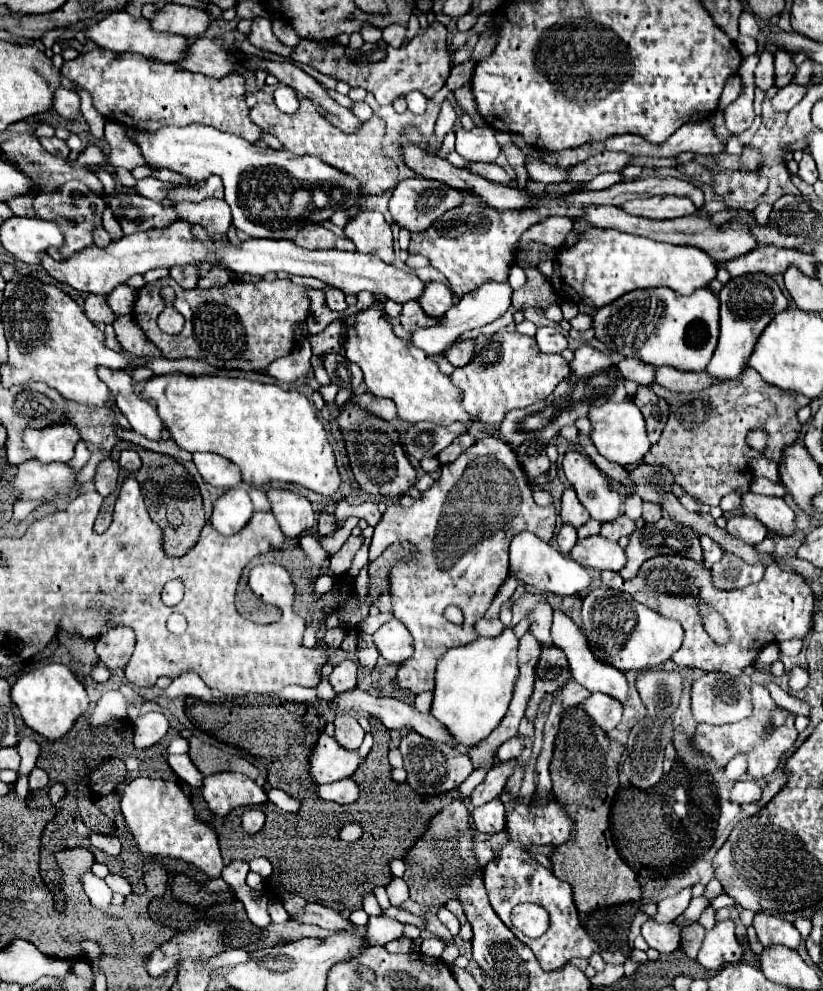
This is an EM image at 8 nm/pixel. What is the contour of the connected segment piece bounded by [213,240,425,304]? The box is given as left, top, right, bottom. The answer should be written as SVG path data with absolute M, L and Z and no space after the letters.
M249 240L241 246L215 246L217 258L227 264L237 274L257 274L263 276L267 272L287 272L297 276L313 276L325 284L339 288L343 294L357 294L361 290L369 290L373 294L383 294L399 304L409 300L417 300L423 294L425 282L409 272L395 268L393 264L385 264L381 258L361 252L343 252L343 250L307 250L295 246L291 240Z

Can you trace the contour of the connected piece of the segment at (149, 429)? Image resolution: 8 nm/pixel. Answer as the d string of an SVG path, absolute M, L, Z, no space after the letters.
M99 368L99 378L107 384L111 394L115 396L115 404L121 414L129 420L131 428L149 440L159 440L163 422L155 410L133 386L133 378L127 372L113 374L107 368Z

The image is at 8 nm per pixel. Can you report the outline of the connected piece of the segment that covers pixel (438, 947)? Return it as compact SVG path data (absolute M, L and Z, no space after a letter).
M428 938L423 940L423 954L440 958L445 944L438 938Z

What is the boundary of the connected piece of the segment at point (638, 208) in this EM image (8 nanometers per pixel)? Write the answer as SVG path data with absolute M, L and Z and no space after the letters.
M651 196L651 198L637 198L623 202L619 206L627 214L653 218L653 220L667 220L667 218L681 218L693 214L697 208L689 198L675 198L675 196Z

